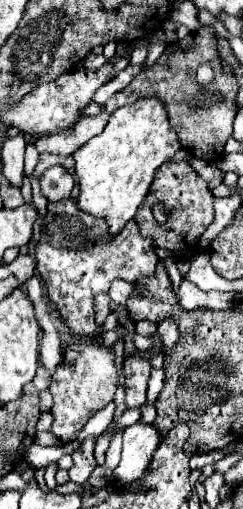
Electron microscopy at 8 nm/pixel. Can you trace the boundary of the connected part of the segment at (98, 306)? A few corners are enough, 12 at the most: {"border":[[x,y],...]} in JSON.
{"border":[[95,296],[95,322],[103,326],[111,314],[109,296]]}

